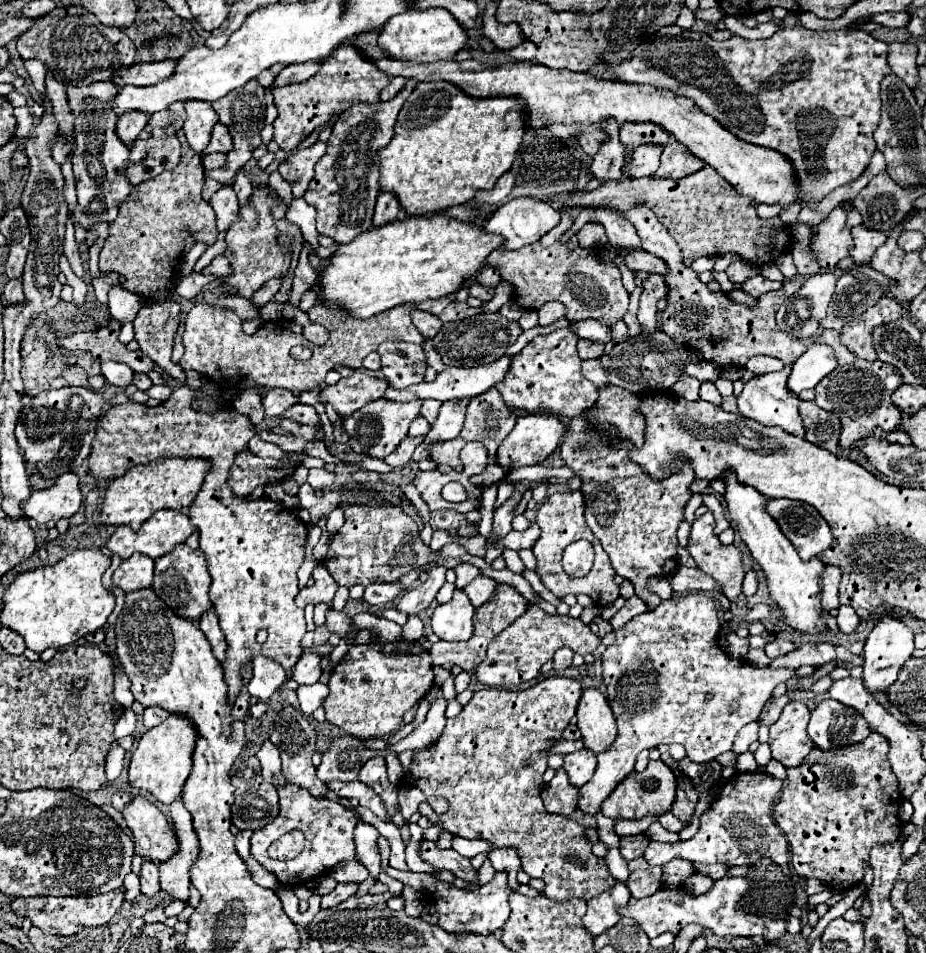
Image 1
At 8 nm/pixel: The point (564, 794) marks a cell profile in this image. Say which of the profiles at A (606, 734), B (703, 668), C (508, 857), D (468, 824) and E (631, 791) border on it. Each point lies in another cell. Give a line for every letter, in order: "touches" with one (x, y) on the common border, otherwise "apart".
A: apart
B: touches (578, 797)
C: apart
D: touches (544, 805)
E: apart

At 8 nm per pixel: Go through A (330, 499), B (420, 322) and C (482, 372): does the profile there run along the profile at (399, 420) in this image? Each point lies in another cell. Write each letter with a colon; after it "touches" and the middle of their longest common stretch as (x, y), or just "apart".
A: apart
B: apart
C: touches (402, 401)

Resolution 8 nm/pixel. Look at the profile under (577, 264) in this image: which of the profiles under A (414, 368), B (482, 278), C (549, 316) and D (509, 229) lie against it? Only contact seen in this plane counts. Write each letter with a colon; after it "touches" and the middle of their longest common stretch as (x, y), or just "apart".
A: apart
B: touches (497, 269)
C: touches (557, 301)
D: touches (518, 248)

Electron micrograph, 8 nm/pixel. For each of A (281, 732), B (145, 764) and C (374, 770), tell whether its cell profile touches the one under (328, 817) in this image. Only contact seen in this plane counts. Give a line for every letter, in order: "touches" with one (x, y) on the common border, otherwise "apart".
A: touches (306, 789)
B: apart
C: apart

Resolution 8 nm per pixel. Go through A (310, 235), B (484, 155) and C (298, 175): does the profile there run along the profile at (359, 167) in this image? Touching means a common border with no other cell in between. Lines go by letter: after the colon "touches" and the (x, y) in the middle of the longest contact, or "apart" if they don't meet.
A: touches (315, 211)
B: touches (392, 137)
C: touches (314, 168)

